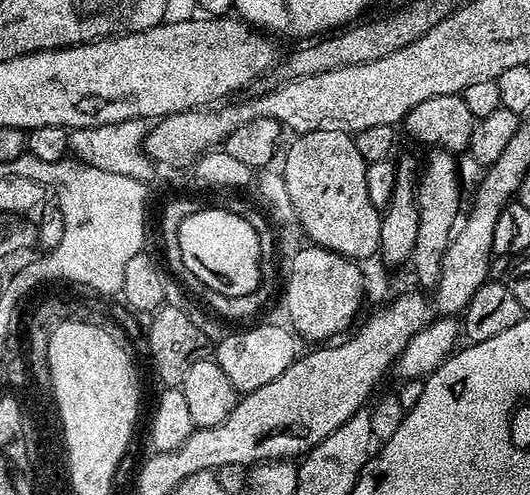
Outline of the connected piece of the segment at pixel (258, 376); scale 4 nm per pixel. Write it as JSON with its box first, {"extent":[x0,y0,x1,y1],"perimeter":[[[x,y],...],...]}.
{"extent":[216,326,299,394],"perimeter":[[[250,326],[228,335],[219,346],[217,343],[216,361],[220,368],[224,368],[224,376],[232,380],[235,390],[250,394],[256,388],[264,388],[264,384],[272,384],[272,380],[299,357],[299,343],[293,329],[283,326]]]}

